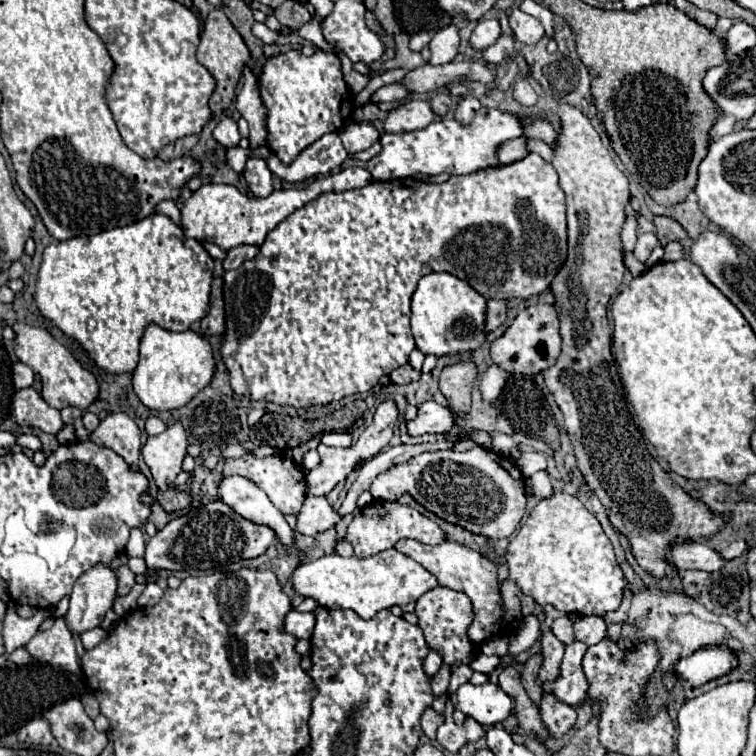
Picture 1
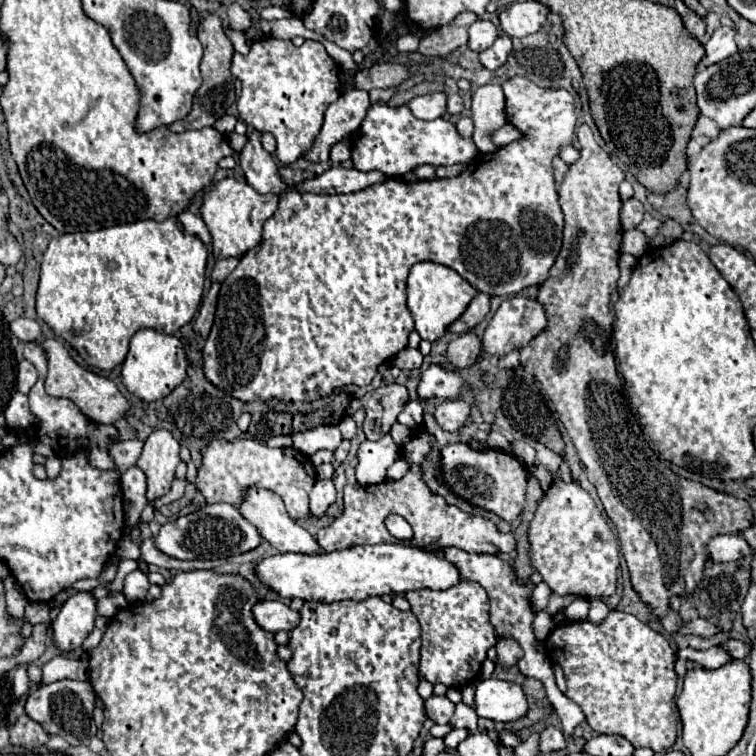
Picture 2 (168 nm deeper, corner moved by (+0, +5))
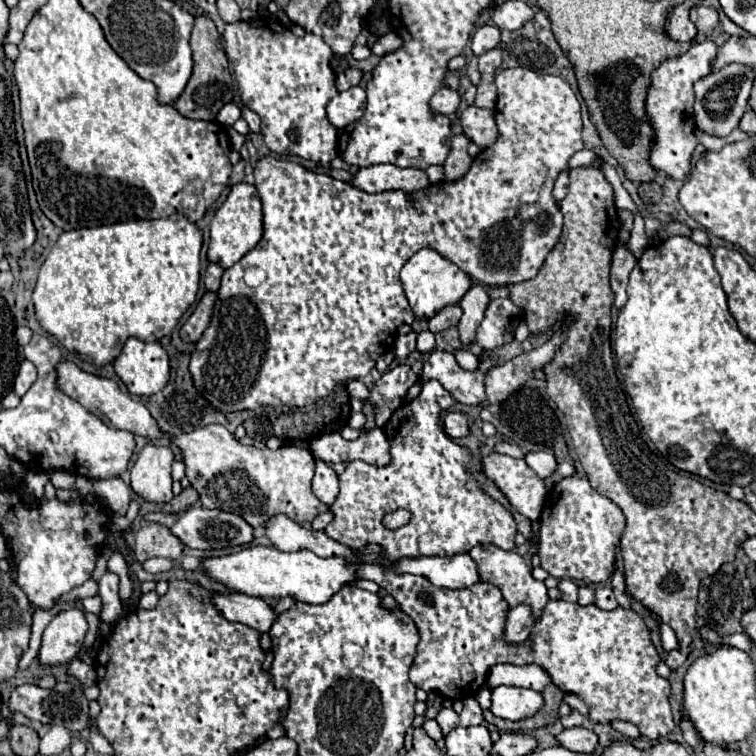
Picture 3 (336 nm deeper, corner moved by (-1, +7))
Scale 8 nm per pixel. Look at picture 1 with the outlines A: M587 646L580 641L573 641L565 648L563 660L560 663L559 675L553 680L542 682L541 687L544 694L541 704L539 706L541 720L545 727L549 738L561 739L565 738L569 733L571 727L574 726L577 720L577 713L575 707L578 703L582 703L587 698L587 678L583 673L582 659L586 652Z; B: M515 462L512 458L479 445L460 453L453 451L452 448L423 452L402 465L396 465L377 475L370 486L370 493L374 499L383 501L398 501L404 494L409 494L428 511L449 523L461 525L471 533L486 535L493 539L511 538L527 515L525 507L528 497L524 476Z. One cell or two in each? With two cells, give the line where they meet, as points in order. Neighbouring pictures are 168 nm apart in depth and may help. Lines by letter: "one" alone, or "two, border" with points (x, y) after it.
A: two, border (544, 695), (552, 694), (559, 701), (565, 702), (574, 708)
B: one

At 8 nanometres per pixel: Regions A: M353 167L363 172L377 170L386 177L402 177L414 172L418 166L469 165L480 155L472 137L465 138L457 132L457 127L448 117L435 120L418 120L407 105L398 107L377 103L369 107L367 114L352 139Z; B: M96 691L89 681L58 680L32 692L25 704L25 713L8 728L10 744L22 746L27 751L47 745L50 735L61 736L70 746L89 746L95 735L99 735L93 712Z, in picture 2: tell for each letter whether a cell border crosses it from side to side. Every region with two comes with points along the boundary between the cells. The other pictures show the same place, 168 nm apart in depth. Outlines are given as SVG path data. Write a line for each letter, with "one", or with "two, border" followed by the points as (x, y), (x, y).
A: one
B: two, border (26, 712), (37, 722), (49, 735)

